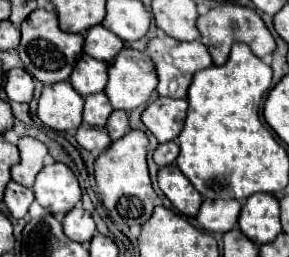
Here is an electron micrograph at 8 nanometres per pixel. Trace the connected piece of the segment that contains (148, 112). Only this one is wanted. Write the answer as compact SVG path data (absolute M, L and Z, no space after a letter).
M157 97L153 103L147 105L141 121L157 137L159 143L165 143L177 139L185 123L185 113L187 113L187 99Z

